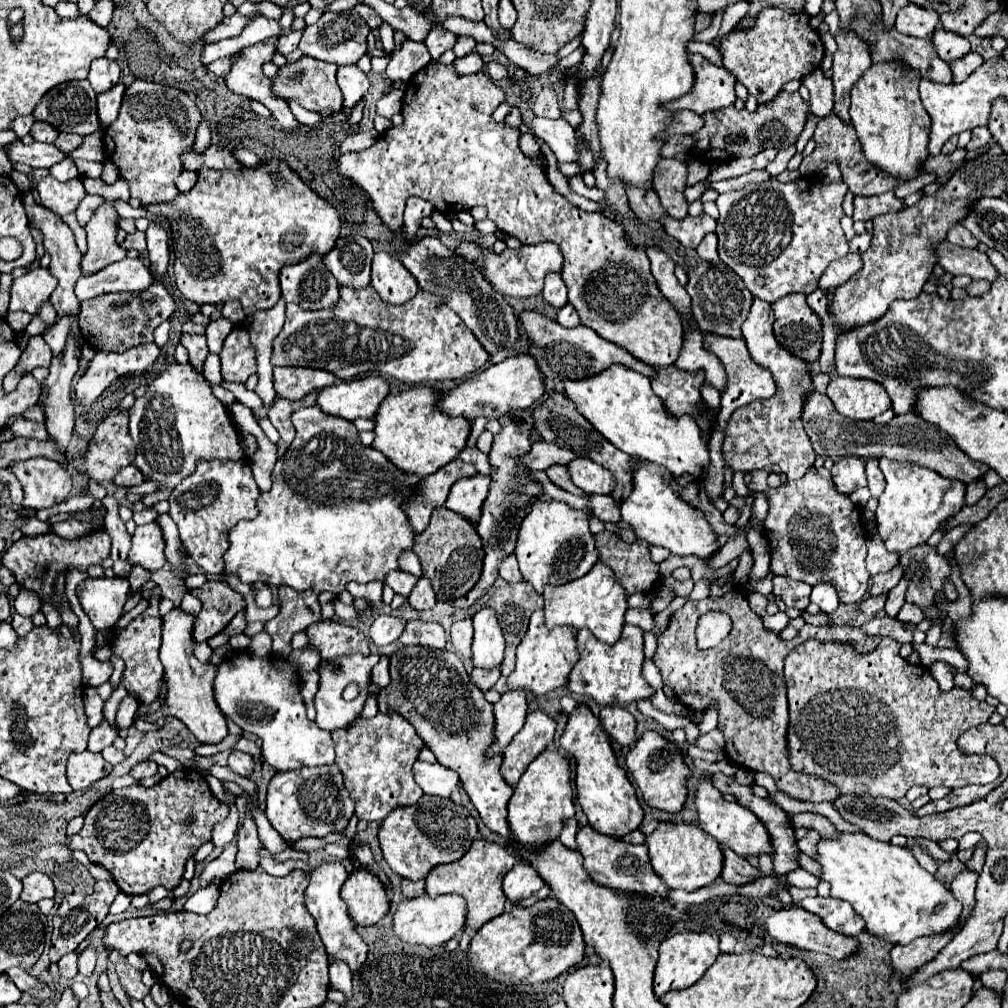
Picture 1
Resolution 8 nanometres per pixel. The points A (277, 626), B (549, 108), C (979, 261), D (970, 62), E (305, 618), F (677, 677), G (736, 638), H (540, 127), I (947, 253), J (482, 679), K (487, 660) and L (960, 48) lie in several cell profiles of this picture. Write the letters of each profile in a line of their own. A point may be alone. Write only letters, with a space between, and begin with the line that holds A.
A E
B
C I
D
F G
H
J
K
L

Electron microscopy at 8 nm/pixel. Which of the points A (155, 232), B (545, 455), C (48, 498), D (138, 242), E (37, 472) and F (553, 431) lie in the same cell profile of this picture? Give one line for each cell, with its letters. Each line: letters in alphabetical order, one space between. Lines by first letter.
A
B
C E
D
F

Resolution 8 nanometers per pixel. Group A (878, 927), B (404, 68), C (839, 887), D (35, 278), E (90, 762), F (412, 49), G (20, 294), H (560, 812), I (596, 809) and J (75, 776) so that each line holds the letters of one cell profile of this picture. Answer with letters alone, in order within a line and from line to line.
A C
B F
D G
E J
H
I

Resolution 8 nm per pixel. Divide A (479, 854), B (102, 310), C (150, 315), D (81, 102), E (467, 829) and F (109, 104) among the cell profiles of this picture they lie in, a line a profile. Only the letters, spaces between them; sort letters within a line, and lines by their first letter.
A
B C
D
E
F

